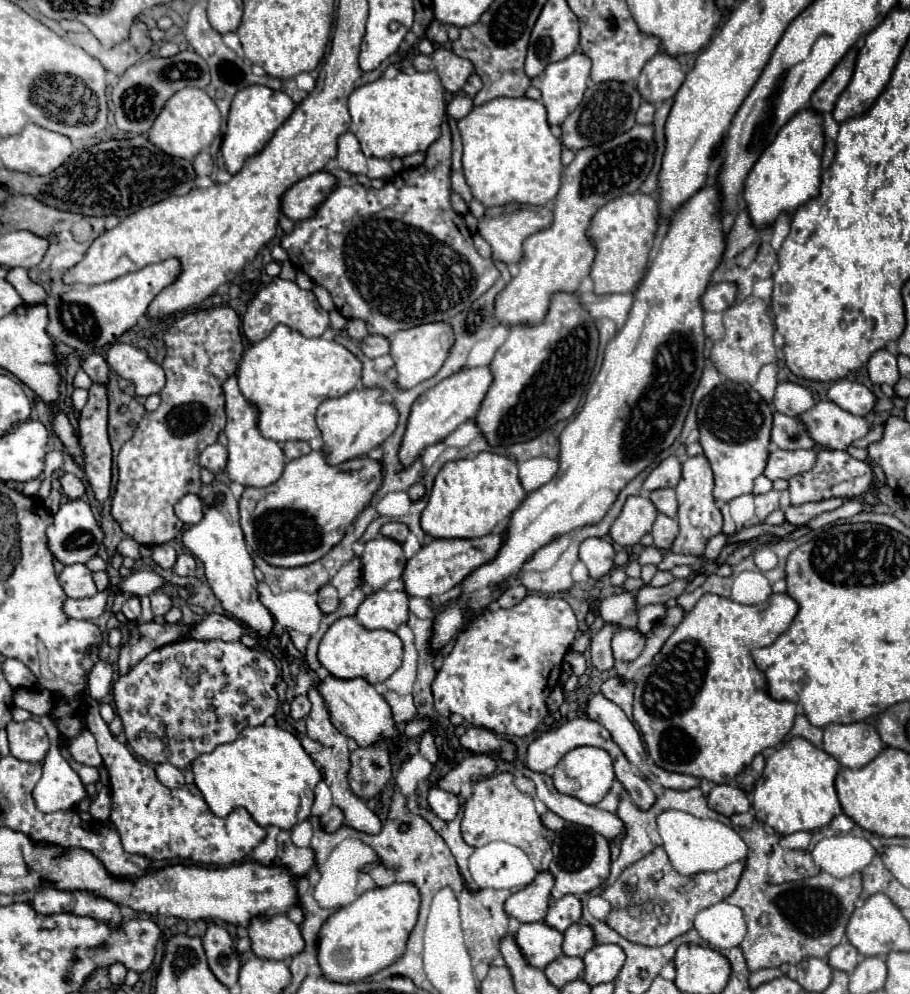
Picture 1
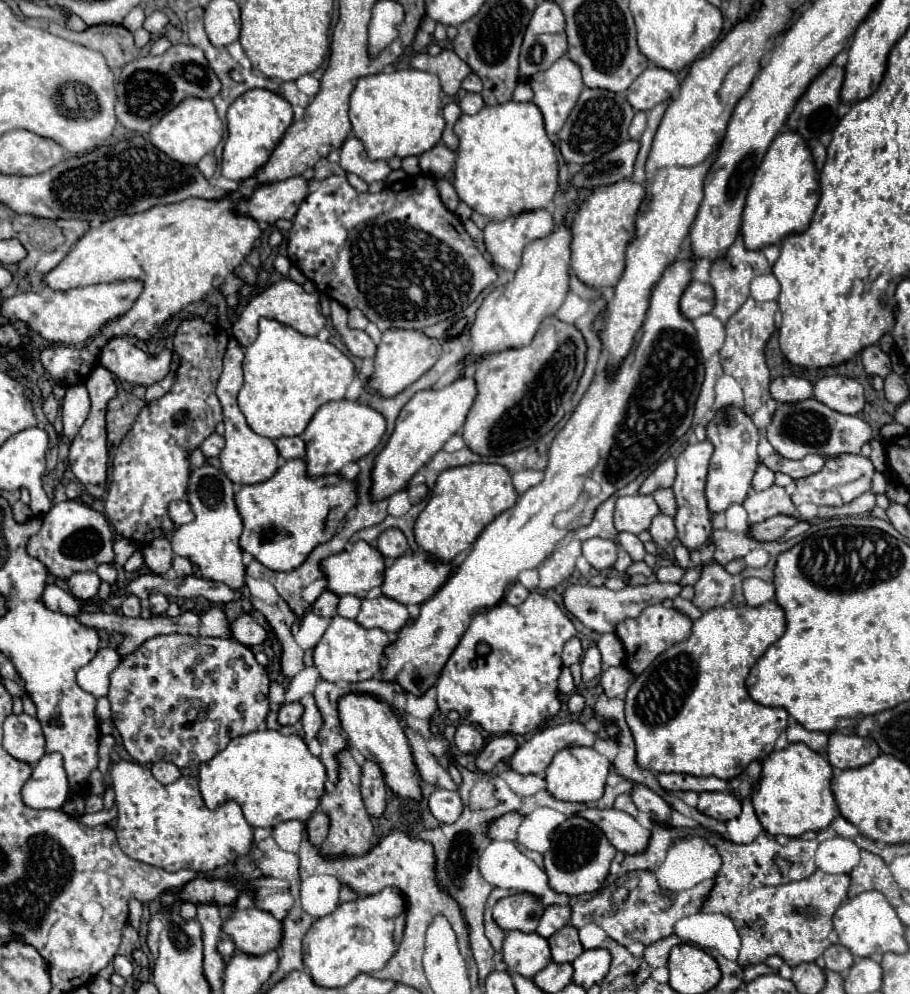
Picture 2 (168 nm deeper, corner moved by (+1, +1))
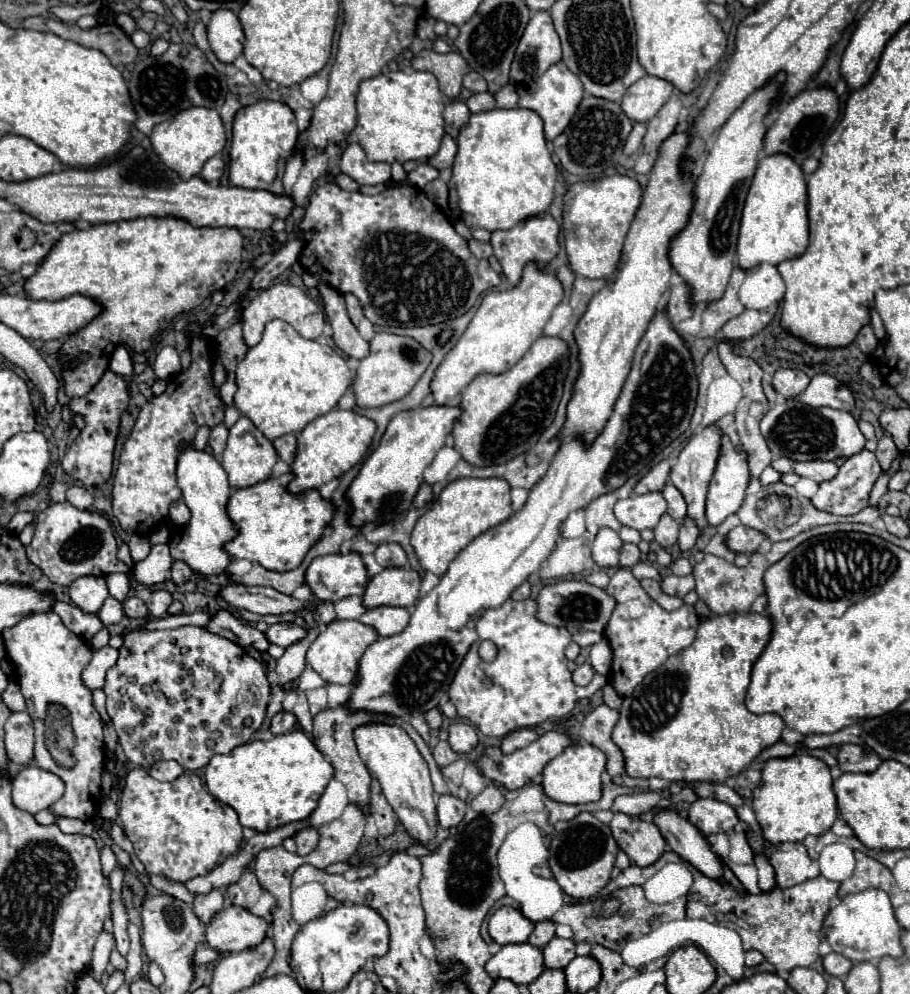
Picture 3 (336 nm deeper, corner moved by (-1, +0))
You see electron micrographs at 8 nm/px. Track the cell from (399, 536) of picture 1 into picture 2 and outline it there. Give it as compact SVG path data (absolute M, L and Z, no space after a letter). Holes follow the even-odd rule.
M387 529L377 539L377 551L383 557L397 559L397 557L405 555L405 551L407 551L407 539L405 539L405 535L399 529Z

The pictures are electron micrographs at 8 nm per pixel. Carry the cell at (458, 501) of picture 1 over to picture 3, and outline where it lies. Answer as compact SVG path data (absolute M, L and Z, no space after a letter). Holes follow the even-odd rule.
M457 478L439 494L437 502L417 520L410 544L429 575L445 574L455 556L479 534L501 524L513 514L511 486L501 478Z

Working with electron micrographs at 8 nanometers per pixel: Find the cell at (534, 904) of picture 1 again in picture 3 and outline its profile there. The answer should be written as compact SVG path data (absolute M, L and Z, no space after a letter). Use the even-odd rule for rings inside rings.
M501 906L489 918L489 934L497 944L519 944L527 942L535 924L521 916L521 910L513 906Z

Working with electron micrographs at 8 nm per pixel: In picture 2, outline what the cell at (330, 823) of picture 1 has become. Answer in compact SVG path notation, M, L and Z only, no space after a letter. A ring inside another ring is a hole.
M315 811L315 813L305 821L305 827L307 827L309 843L315 845L315 847L319 847L319 843L323 843L323 839L327 837L329 819L327 819L327 815L323 815L323 811Z

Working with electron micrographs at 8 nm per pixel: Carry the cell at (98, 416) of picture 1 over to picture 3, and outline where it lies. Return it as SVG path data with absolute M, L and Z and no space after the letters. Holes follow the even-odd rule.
M107 370L103 378L93 386L93 390L81 398L73 398L69 408L75 414L81 414L85 418L85 428L75 438L75 442L69 446L65 458L63 458L63 470L79 480L83 486L101 486L111 478L113 470L113 450L115 450L115 438L119 432L119 418L125 406L129 404L129 390L121 376Z

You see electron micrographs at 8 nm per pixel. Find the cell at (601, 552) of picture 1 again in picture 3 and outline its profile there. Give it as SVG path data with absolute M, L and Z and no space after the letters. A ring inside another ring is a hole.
M601 528L591 548L595 564L601 568L615 568L619 564L621 546L623 542L617 532L613 532L611 528Z

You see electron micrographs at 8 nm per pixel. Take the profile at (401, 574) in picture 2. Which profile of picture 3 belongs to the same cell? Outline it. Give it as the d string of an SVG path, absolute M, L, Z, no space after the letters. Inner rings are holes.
M385 568L373 576L363 594L365 608L413 606L419 598L421 576L411 568Z

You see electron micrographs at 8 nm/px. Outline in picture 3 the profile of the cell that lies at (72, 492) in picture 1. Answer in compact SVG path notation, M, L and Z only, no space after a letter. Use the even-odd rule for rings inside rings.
M75 484L75 486L71 486L71 488L67 490L67 500L69 500L75 508L79 508L79 510L87 510L87 508L91 508L91 504L93 504L93 496L91 496L83 486L79 486L79 484Z

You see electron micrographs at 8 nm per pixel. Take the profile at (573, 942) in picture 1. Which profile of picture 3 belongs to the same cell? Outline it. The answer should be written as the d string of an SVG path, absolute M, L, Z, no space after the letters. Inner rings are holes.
M555 936L543 948L543 958L547 968L565 968L575 958L575 942Z

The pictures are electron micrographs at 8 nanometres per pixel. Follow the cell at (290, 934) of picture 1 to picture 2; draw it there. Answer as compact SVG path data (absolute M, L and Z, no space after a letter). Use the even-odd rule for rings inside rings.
M257 907L237 909L221 927L235 947L249 955L263 955L279 945L281 921Z

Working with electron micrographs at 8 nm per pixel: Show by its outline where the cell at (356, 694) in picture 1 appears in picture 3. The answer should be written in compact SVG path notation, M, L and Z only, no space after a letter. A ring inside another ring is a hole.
M365 724L353 730L353 738L355 738L361 760L375 772L387 802L391 804L393 812L397 814L401 824L407 828L407 832L419 842L431 840L437 828L433 786L431 786L427 762L419 754L409 734L403 728L391 726L391 724Z

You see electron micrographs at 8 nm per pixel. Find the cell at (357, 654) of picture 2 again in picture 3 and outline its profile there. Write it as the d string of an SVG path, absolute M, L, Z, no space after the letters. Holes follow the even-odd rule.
M333 620L309 646L307 650L307 664L327 682L327 684L355 684L357 682L357 670L359 660L367 646L371 646L379 634L357 622L357 620Z

